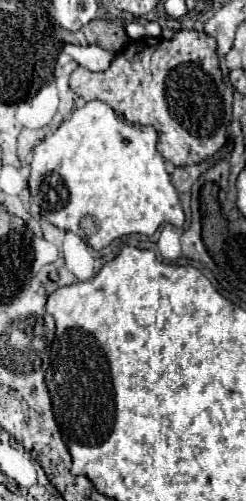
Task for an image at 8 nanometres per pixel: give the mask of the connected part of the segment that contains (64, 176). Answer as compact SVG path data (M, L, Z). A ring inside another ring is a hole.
M90 101L62 121L62 125L46 135L36 147L30 163L30 195L40 207L42 219L80 235L92 249L102 249L114 239L130 233L152 235L162 223L184 225L184 211L178 193L164 167L162 155L156 151L156 129L128 123L108 103Z

